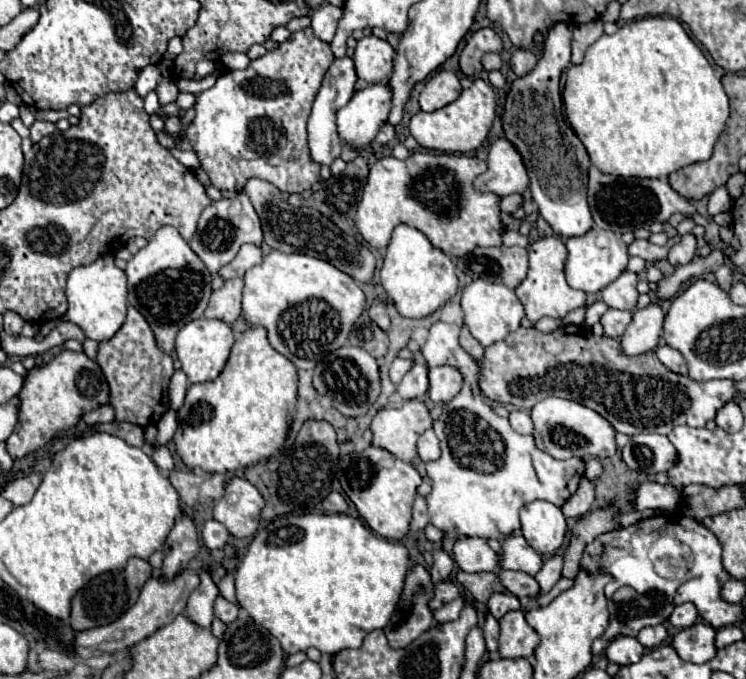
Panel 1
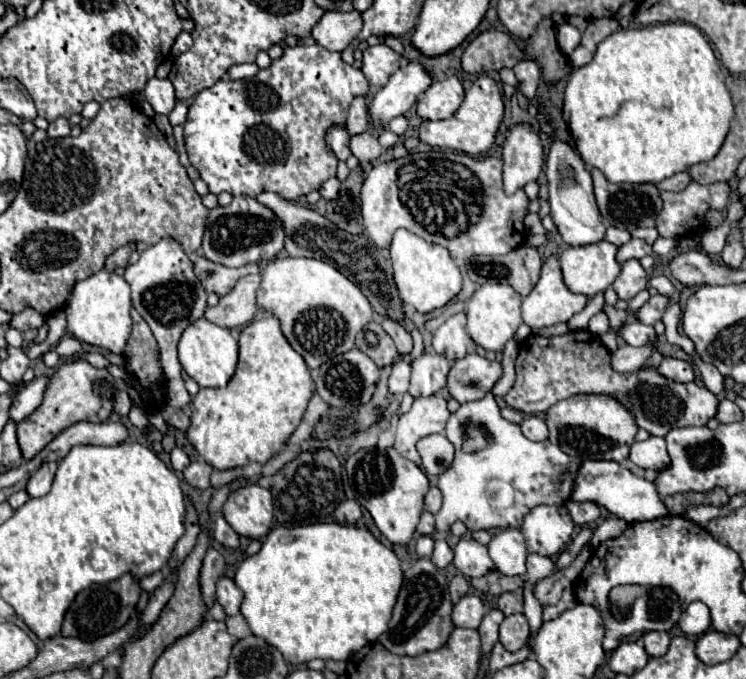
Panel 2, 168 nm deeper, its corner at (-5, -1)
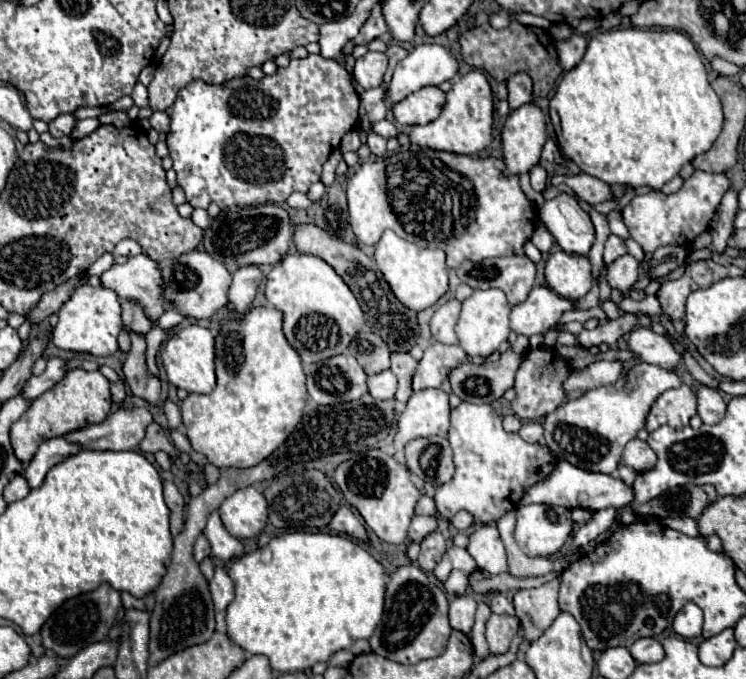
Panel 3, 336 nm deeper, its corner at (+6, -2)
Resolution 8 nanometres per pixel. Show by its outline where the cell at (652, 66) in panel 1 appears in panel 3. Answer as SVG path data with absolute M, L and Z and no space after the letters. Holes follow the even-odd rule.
M630 27L630 29L600 31L600 33L592 35L582 61L574 69L564 73L562 81L558 83L556 95L550 101L550 111L556 111L558 117L560 117L560 133L558 133L556 139L558 139L558 145L562 149L562 155L572 159L584 173L588 173L592 177L598 177L604 183L620 183L620 185L630 185L630 187L646 185L654 191L660 191L664 183L674 179L680 173L682 165L692 161L696 155L708 151L712 147L712 143L716 141L716 137L720 135L720 131L722 131L722 105L720 105L718 95L714 93L714 89L710 87L710 83L706 79L706 67L700 59L700 53L696 51L696 47L694 47L694 43L690 41L688 35L684 35L682 31L674 31L674 29L650 31L650 29Z

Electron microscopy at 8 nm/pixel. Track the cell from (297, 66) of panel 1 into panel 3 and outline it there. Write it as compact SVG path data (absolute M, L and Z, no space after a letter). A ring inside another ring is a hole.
M308 55L306 59L292 59L286 69L278 69L276 75L266 75L264 79L248 83L244 87L234 89L230 83L224 85L208 85L204 81L192 81L188 83L180 93L176 103L172 105L172 115L170 115L170 133L166 137L168 149L170 149L170 159L174 161L174 171L178 175L178 185L186 195L186 201L192 207L202 207L208 209L210 203L216 203L220 209L236 209L236 207L250 207L250 205L264 205L264 203L286 203L288 195L294 191L308 191L312 183L316 183L322 175L322 165L326 163L328 155L334 149L334 143L340 143L342 137L356 127L358 123L358 93L352 87L350 75L344 67L340 67L334 59L324 59L322 55Z

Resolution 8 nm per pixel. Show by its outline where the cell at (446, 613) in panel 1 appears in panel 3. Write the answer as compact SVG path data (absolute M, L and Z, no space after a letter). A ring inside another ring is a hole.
M460 595L450 601L450 625L462 633L470 633L474 625L476 601L470 595Z

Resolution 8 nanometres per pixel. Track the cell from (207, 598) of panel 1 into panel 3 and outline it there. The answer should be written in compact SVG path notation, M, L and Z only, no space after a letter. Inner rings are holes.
M198 535L198 539L196 539L196 545L194 545L194 559L200 563L204 557L208 557L210 555L210 545L208 545L208 541L206 541L206 537L204 535Z

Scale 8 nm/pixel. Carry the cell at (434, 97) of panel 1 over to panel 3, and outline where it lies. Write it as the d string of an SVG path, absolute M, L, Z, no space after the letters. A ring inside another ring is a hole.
M422 87L398 101L392 107L392 113L402 125L426 125L442 113L444 103L444 93L438 87Z

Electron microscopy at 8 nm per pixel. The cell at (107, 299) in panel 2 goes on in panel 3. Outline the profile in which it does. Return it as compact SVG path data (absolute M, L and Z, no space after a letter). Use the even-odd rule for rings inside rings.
M80 285L74 295L64 303L58 313L58 325L52 331L52 343L64 351L90 353L90 355L110 355L118 351L118 333L122 331L120 301L118 295L102 285Z

